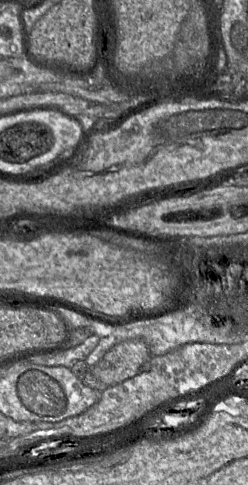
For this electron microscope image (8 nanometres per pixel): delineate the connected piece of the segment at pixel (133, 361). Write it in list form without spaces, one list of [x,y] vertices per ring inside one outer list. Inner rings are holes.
[[[124,341],[106,352],[90,370],[107,388],[137,375],[146,361],[150,361],[150,351],[143,341]]]

